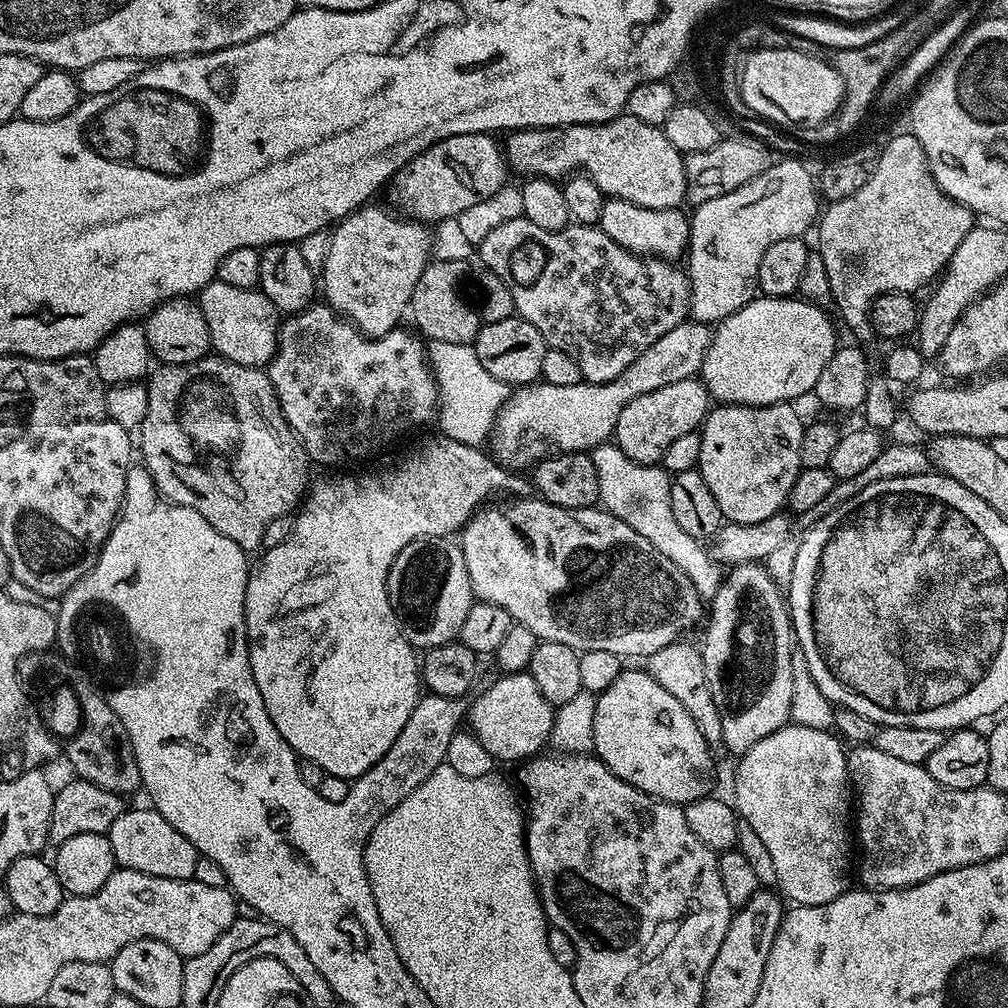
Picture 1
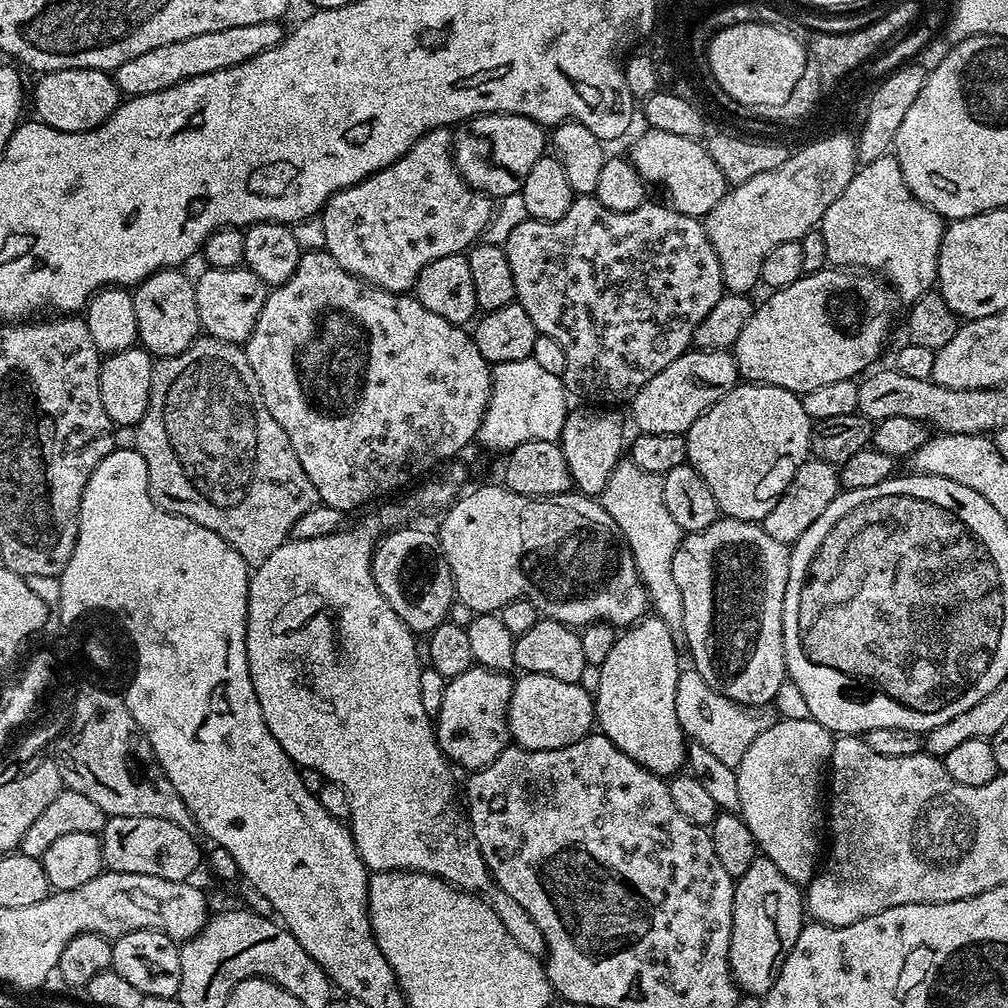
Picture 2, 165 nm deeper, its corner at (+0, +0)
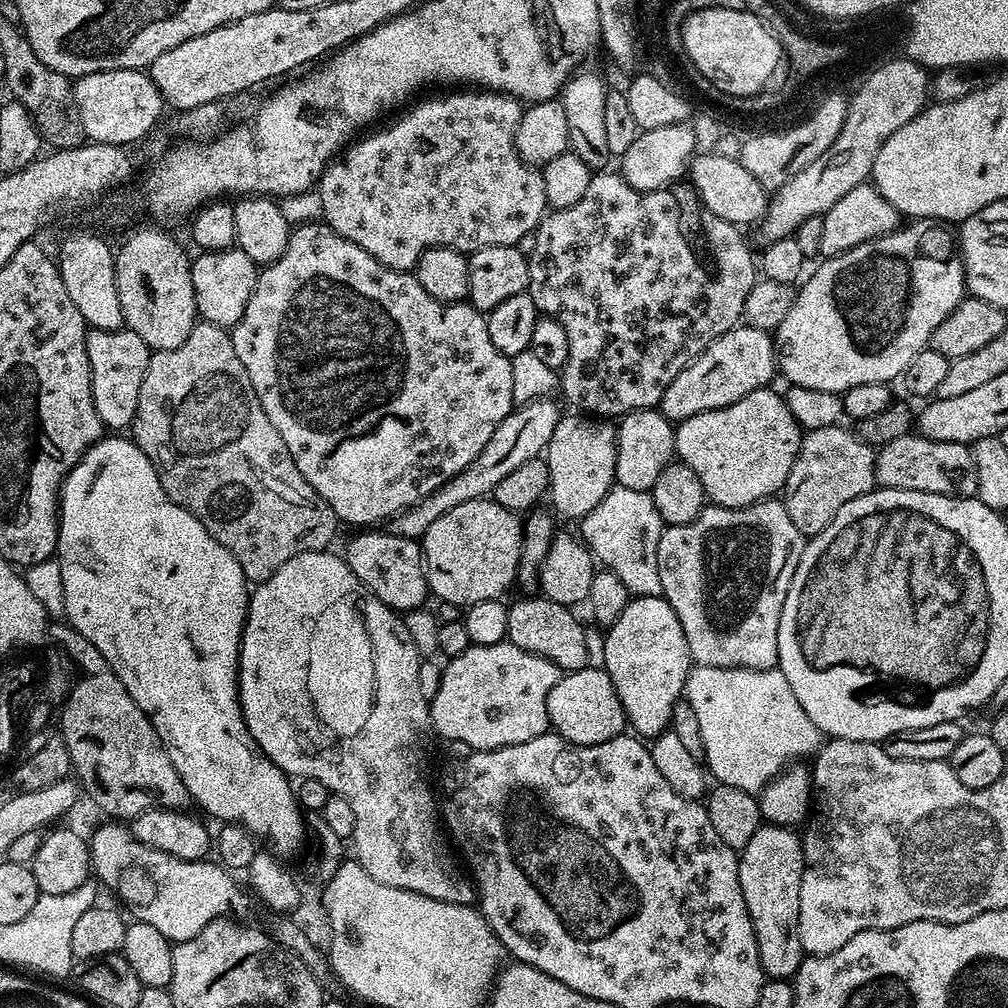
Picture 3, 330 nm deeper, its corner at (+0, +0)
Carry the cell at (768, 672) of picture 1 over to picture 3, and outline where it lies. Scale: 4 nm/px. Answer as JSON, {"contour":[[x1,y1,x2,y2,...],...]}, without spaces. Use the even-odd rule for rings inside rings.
{"contour":[[780,498,760,500,745,508,705,506,698,518,663,529,658,539,662,595,674,614,678,614,678,622,682,622,682,634,686,634,686,646,696,664,750,670,779,665,778,622,805,543,805,536,790,522,790,514,786,514]]}

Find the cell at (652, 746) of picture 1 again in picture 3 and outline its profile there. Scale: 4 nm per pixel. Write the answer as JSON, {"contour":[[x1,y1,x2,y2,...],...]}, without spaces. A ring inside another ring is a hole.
{"contour":[[663,595,636,596,629,599,622,618,607,629,604,640,603,669,610,674,614,690,618,690,625,721,641,737,659,736,671,725,672,706,682,699,688,669,694,664,678,614,674,614]]}

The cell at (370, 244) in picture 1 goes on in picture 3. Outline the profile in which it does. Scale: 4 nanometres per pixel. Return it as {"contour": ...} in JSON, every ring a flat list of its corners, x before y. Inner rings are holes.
{"contour":[[448,90,445,92,448,92,445,96,432,96,429,100,422,101,421,104,413,103,411,107,404,110,409,110,409,112,399,113,401,114,400,120,386,125,385,128,377,127,372,130,377,130,377,132,369,131,364,134,369,134,369,136,361,135,355,142,349,143,343,155,333,159,318,181,318,191,322,198,322,210,324,211,323,223,329,224,342,238,362,246,366,254,378,258,378,262,382,262,387,268,393,268,399,272,412,272,427,248,453,248,459,252,471,254,486,246,519,245,520,239,527,232,528,235,535,233,536,225,544,219,548,208,543,175,516,153,516,127,522,111,521,101,514,96,506,95,505,92,487,90]]}

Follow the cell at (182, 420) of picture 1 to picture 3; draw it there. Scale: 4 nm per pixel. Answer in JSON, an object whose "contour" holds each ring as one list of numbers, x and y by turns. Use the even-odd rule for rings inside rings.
{"contour":[[197,322,190,330,186,342,182,342,182,346,178,346,174,350,153,351,149,355,146,374,142,378,142,390,138,390,138,410,130,425,130,436,144,451,146,458,150,458,150,462,162,482,162,490,166,490,166,494,174,503,182,506,190,514,194,514,194,518,198,518,198,522,202,522,202,526,206,526,208,533,219,544,226,546,226,550,230,550,230,554,234,554,234,558,238,558,238,566,242,566,242,574,253,585,266,582,266,578,270,578,276,573,278,566,286,566,286,562,290,562,290,558,294,558,298,554,325,551,331,545,328,543,336,536,338,521,334,510,330,510,330,506,317,494,314,486,310,486,310,482,306,482,306,478,302,478,294,458,290,458,290,450,286,450,286,442,282,442,278,430,274,430,274,426,270,426,270,418,266,418,266,410,262,410,262,402,258,402,258,394,250,382,250,374,246,374,246,366,242,366,242,358,238,358,238,354,234,350,234,342,229,329]]}

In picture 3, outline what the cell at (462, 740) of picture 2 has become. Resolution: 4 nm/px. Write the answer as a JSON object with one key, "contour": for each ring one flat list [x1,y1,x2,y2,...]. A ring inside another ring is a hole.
{"contour":[[473,644,443,665,440,685,430,702,435,735,457,740,458,743,465,744,465,749,478,752,493,752,496,748,530,742,530,738,543,736,550,728,546,700,550,690,554,690,554,686,560,681,561,675,560,667,554,662,538,654,530,654,513,644]]}

